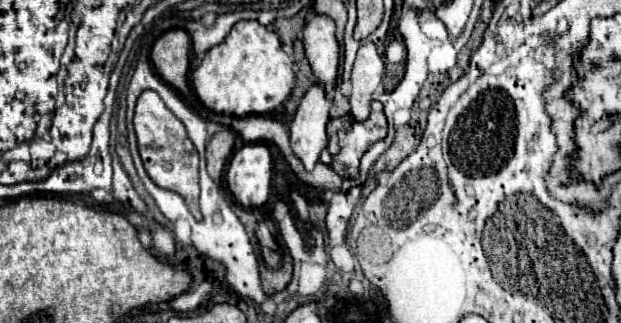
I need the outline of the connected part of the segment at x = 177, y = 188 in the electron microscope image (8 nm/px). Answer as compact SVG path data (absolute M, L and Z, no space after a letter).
M144 90L138 96L134 112L134 130L138 138L140 158L152 182L156 186L180 194L190 208L192 206L198 208L200 186L198 186L198 156L194 144L190 142L190 138L186 138L186 128L182 126L182 122L178 122L178 118L174 118L174 114L166 110L166 104L154 90Z

